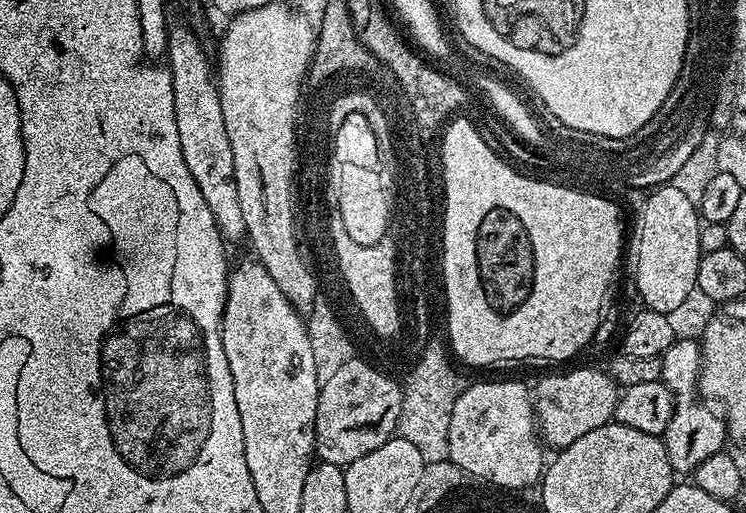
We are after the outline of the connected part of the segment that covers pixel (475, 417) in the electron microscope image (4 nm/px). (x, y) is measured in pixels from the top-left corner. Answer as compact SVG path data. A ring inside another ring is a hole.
M484 380L481 384L468 384L454 402L447 459L462 470L478 475L492 472L504 484L535 484L546 467L544 451L529 386L516 380Z

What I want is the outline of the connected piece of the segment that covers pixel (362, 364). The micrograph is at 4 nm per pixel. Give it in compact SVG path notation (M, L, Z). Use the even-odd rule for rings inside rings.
M364 358L341 360L328 377L323 377L320 385L314 422L315 455L325 464L347 466L362 458L362 454L370 454L370 450L378 450L378 446L392 439L400 395L388 380L369 371Z

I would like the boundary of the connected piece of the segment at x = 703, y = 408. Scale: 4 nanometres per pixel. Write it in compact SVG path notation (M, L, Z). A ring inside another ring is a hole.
M678 338L659 359L661 362L660 379L672 391L672 397L676 403L674 414L670 414L670 426L666 426L662 437L666 446L666 458L670 458L673 473L692 474L698 466L702 466L702 462L706 462L706 458L710 458L710 454L725 451L727 444L724 443L729 443L730 440L728 425L719 411L711 412L707 408L709 405L700 395L698 387L701 365L700 345L695 339Z

